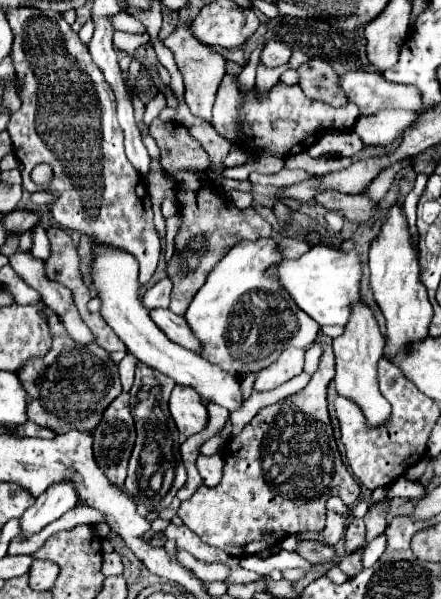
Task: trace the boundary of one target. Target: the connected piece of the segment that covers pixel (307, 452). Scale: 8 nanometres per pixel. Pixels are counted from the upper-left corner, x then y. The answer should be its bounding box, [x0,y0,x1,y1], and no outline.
[177,347,359,557]

